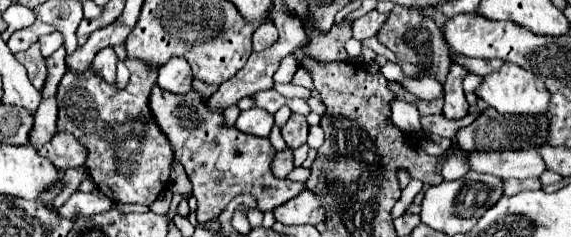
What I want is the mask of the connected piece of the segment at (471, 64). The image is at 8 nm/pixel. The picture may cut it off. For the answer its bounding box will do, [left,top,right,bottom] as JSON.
[452,55,502,75]

